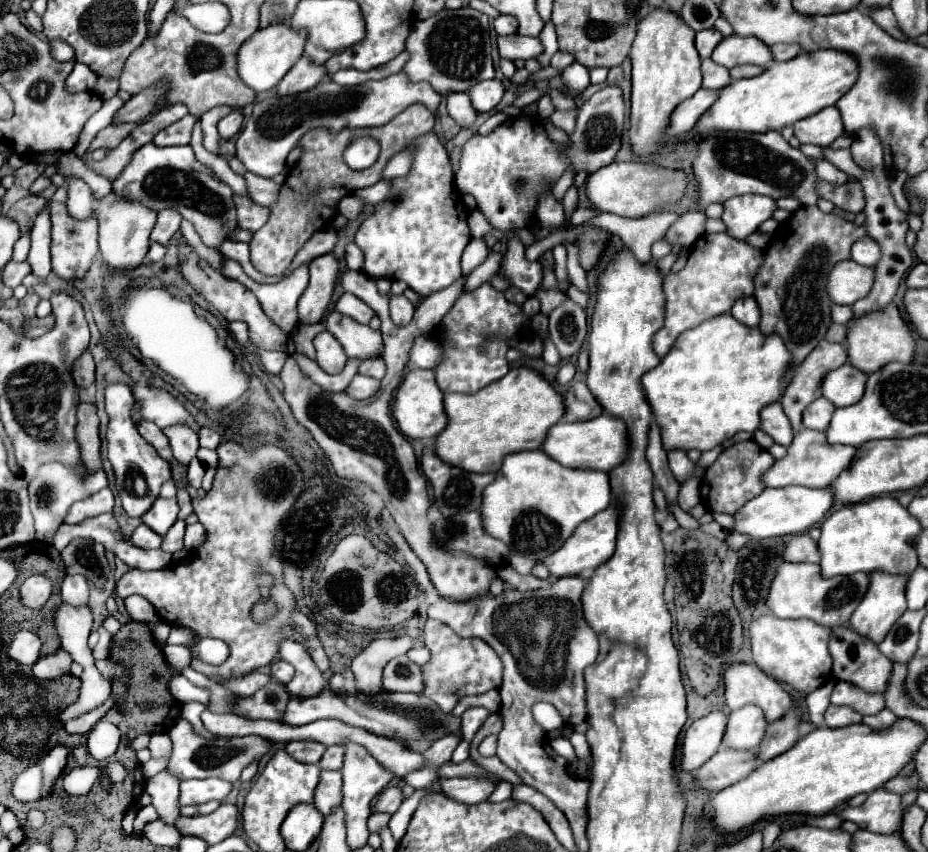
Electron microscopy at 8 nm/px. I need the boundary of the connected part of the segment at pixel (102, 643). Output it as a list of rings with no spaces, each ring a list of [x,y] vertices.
[[[102,625],[98,628],[97,631],[99,633],[99,641],[92,650],[92,653],[94,659],[103,660],[109,656],[112,635],[107,630],[105,630]]]

